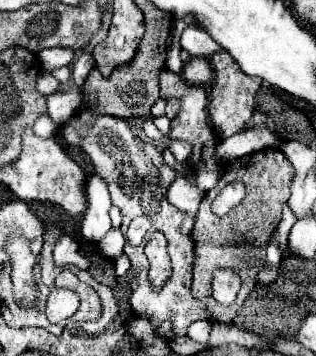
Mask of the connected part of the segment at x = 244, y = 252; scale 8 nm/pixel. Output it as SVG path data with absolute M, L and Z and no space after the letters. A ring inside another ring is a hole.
M266 148L256 154L244 156L240 158L240 163L240 168L236 166L234 172L226 170L217 186L226 182L225 187L233 180L244 182L246 198L242 200L242 204L226 218L218 218L210 210L210 200L204 198L196 216L196 266L192 278L192 296L210 312L210 320L214 322L232 322L238 308L244 304L246 296L254 290L256 276L260 268L264 268L266 264L268 240L280 222L280 210L290 196L288 186L294 178L294 168L278 148ZM216 268L230 268L242 280L242 288L234 304L230 306L222 306L212 298L212 276Z

